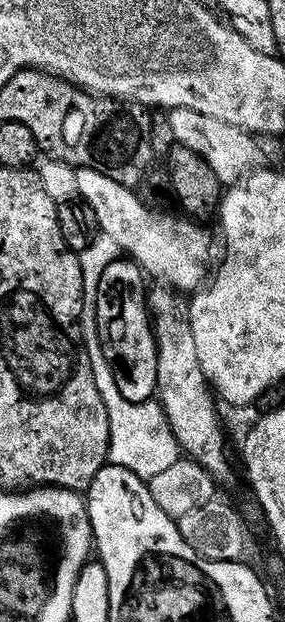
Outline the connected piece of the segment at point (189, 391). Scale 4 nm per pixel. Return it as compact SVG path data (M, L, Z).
M155 285L155 288L147 291L147 310L157 345L155 395L163 406L169 429L173 429L173 437L179 443L179 450L186 458L205 468L216 484L231 483L235 479L235 471L227 456L227 439L223 436L223 423L215 408L216 396L197 361L188 300L166 285Z

